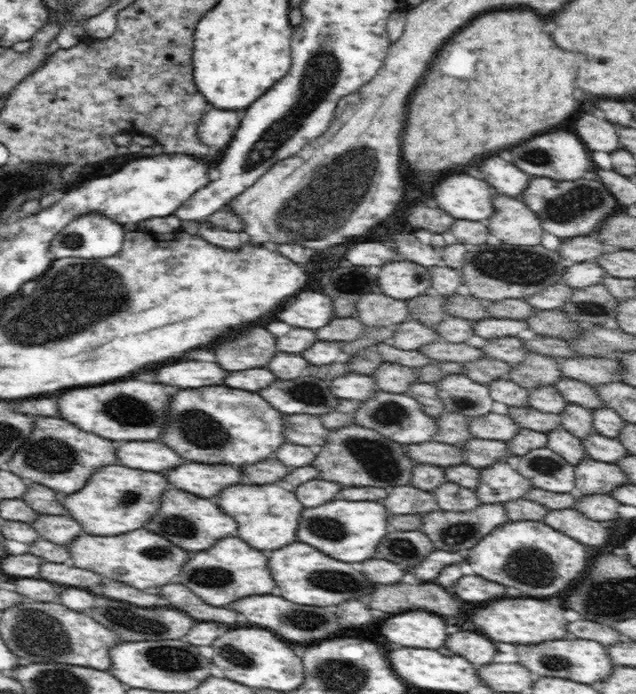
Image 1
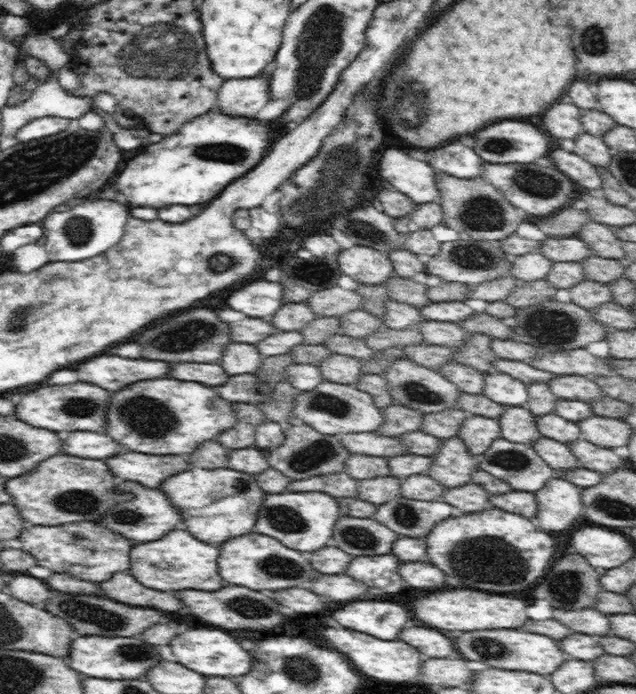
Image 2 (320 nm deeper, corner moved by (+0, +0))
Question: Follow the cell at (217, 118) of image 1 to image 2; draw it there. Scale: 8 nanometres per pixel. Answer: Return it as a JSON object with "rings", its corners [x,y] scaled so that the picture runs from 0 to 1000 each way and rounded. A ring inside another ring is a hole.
{"rings":[[[412,101],[398,112],[363,112],[351,115],[341,156],[365,169],[401,170],[421,147],[425,110]]]}

